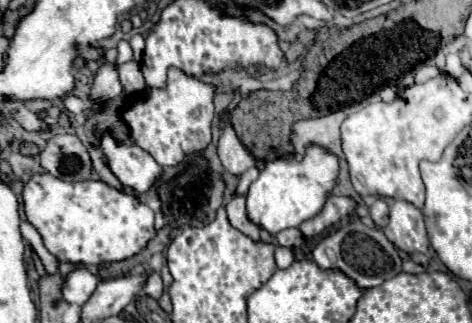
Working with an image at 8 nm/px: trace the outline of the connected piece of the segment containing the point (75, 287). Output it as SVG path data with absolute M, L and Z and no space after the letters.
M76 267L68 277L66 277L66 285L62 289L64 299L68 303L74 305L84 305L88 301L88 297L94 293L98 285L98 277L92 275L88 269L84 267Z

